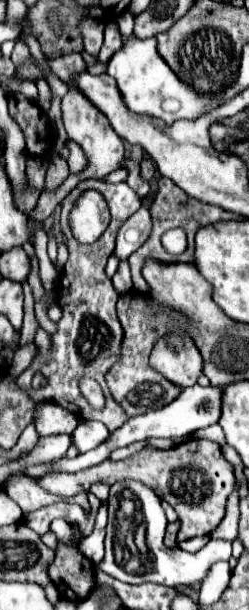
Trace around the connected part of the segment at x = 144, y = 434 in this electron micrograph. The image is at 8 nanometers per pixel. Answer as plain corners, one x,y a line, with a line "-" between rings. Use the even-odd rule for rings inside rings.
192,385
188,389
184,389
170,405
162,407
162,409
156,409
156,411
148,411
144,415
138,415
138,417
132,417
128,423
124,423
120,429
116,429
114,433
110,433
110,437
96,449
88,451
88,453
82,453
74,459
56,459
56,461
50,461
52,465
52,471
66,471
66,473
76,473
76,471
84,471
84,469
90,469
102,461
106,461
110,457
110,453
118,447
128,447
136,441
144,441
148,437
178,437
178,439
184,439
184,437
190,437
194,431
198,429
204,429
208,425
214,425
218,423
220,419
220,409
222,409
222,389
224,387
200,387
200,385

